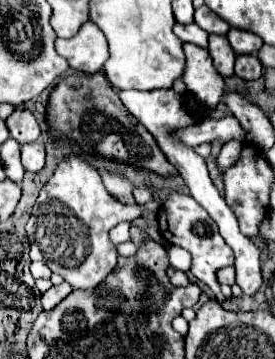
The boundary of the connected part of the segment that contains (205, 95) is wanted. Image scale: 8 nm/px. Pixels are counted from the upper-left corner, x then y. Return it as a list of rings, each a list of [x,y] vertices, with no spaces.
[[[185,43],[183,49],[187,57],[183,81],[187,89],[203,103],[204,112],[210,114],[225,93],[223,77],[215,71],[207,49],[191,45],[191,43]]]

